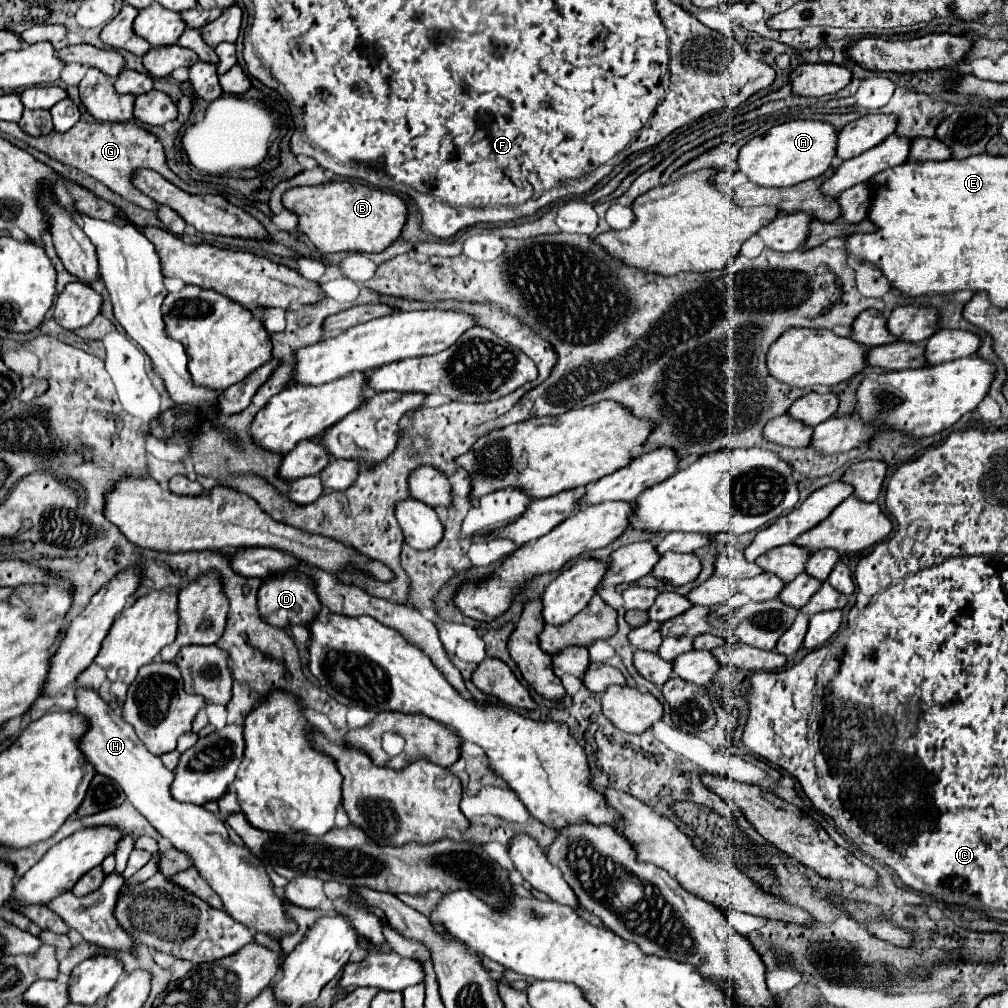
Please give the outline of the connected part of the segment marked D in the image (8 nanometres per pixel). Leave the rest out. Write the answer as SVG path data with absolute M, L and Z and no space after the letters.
M275 576L273 580L267 580L257 594L257 608L259 608L259 616L265 624L277 626L277 628L289 628L289 626L309 626L311 620L317 616L317 612L321 610L321 604L317 600L315 594L315 586L311 586L311 580L307 576Z

